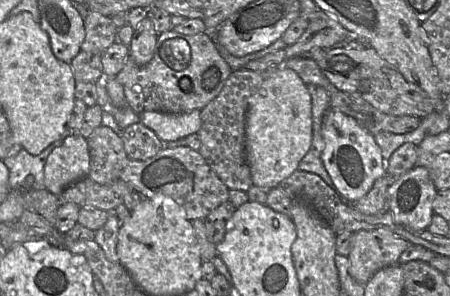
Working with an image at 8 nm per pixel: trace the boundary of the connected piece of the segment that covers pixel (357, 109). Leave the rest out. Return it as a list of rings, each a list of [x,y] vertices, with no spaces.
[[[343,91],[329,95],[329,108],[336,109],[354,118],[358,124],[372,135],[379,132],[405,134],[414,131],[421,118],[413,115],[392,116],[385,114],[367,101]]]

